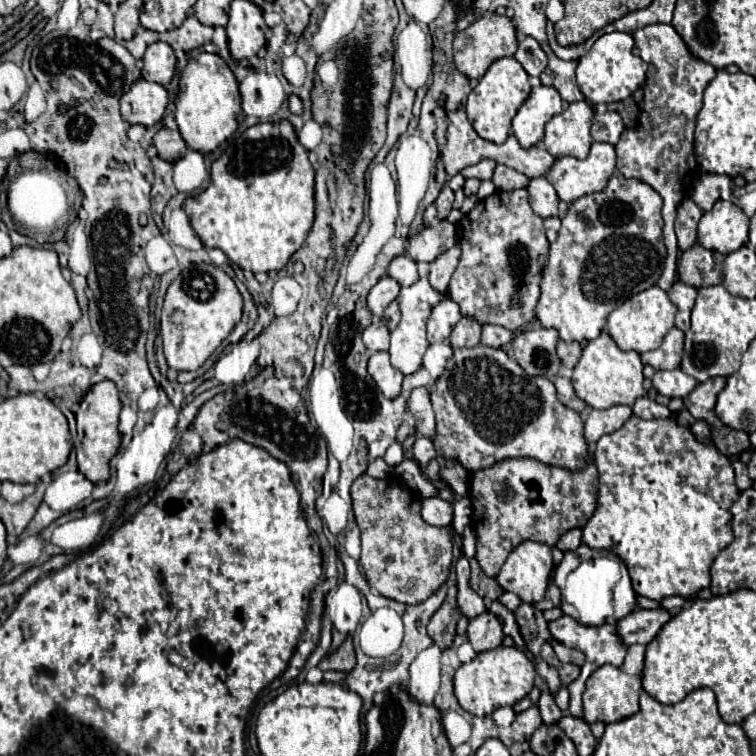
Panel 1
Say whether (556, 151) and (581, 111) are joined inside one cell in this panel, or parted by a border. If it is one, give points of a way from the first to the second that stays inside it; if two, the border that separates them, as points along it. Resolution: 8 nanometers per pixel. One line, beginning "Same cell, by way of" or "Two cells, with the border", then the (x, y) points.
Same cell, by way of (560, 143)

